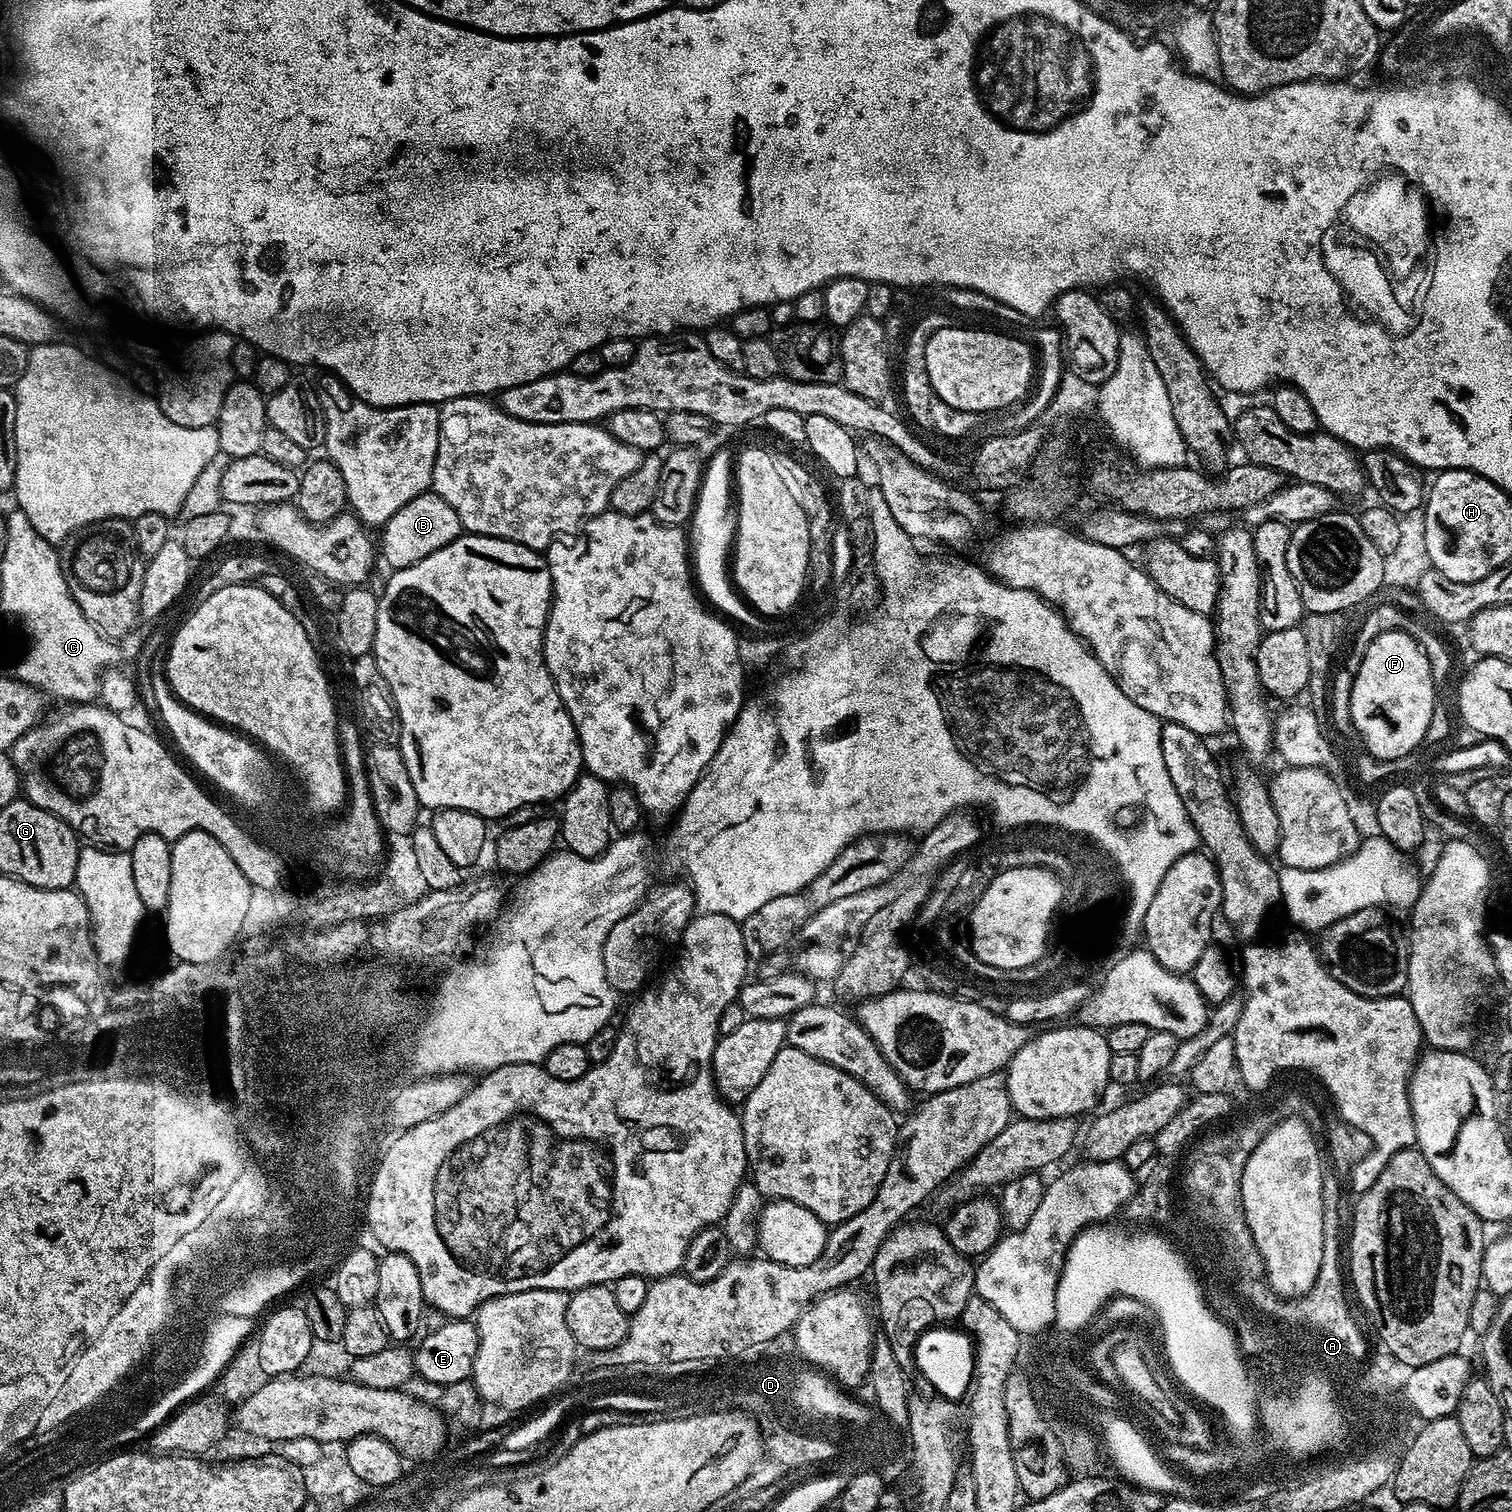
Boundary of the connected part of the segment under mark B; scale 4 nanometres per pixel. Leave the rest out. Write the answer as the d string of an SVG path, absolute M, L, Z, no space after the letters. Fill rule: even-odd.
M431 490L418 494L418 498L410 498L410 502L394 514L394 518L385 522L381 532L384 533L380 540L378 536L378 552L384 555L385 562L392 570L414 566L422 562L422 558L430 558L430 554L450 546L450 542L462 535L458 514L454 514L454 509Z

